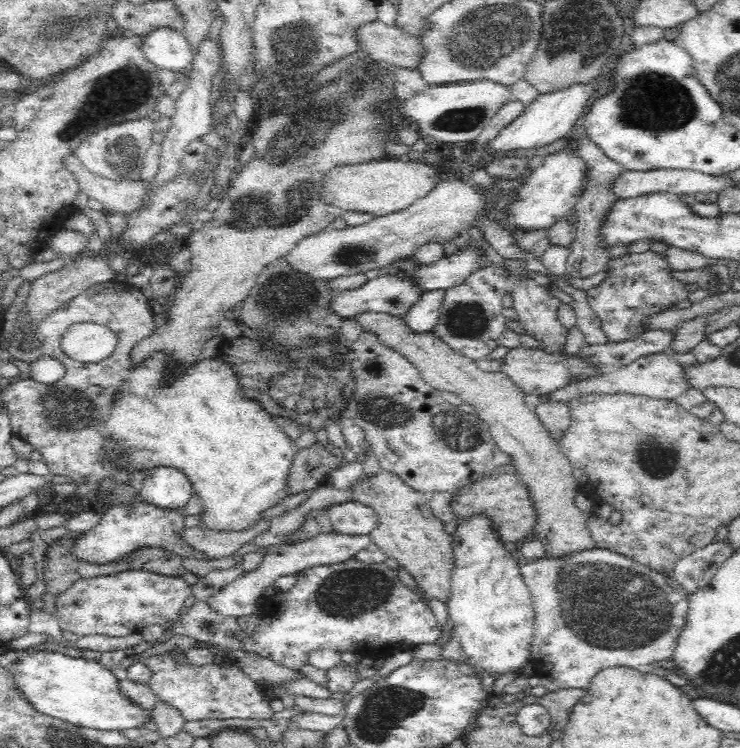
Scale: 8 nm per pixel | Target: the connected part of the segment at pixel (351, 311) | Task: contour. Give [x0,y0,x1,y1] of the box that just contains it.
[330,274,420,320]

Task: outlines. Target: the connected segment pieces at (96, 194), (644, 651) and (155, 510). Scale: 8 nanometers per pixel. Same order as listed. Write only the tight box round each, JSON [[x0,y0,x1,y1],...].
[[62,150,144,214],[509,547,689,693],[71,501,203,566]]

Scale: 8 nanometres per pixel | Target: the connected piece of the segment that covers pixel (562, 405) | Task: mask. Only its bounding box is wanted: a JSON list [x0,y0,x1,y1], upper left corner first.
[534,401,571,442]

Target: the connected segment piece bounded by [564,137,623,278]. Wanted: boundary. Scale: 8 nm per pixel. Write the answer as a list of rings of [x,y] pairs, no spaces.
[[[588,137],[577,145],[578,147],[573,152],[576,153],[576,157],[580,157],[584,161],[584,165],[588,168],[588,177],[584,178],[585,186],[583,187],[581,200],[571,209],[571,211],[576,212],[575,227],[577,233],[570,246],[571,251],[564,276],[568,276],[568,278],[588,278],[588,276],[592,276],[592,274],[606,268],[610,260],[609,250],[600,249],[600,245],[598,245],[598,236],[600,236],[598,228],[600,228],[600,224],[602,224],[608,210],[619,200],[610,191],[610,184],[612,184],[612,180],[616,180],[616,176],[623,170],[620,165],[606,157],[606,154],[598,148],[598,145]]]

